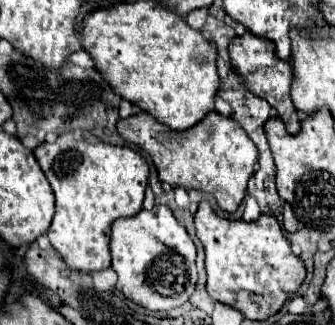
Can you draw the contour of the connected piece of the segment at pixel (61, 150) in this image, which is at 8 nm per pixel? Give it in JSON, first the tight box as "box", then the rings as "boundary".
{"box":[34,130,148,272],"boundary":[[[86,130],[60,134],[56,142],[40,144],[34,150],[34,156],[56,196],[56,214],[48,228],[52,246],[74,270],[94,272],[108,268],[110,224],[116,218],[134,216],[142,208],[148,184],[146,158],[128,146],[104,144]]]}

